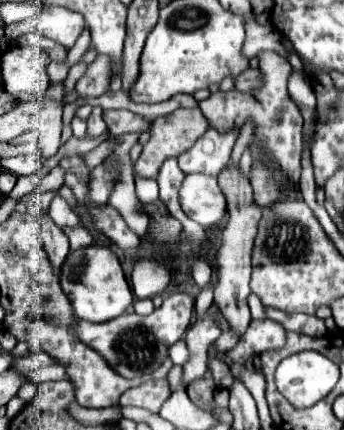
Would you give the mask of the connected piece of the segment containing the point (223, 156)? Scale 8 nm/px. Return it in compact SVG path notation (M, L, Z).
M208 129L186 153L178 157L178 165L184 173L204 173L218 177L228 165L236 133L218 133L216 129Z

